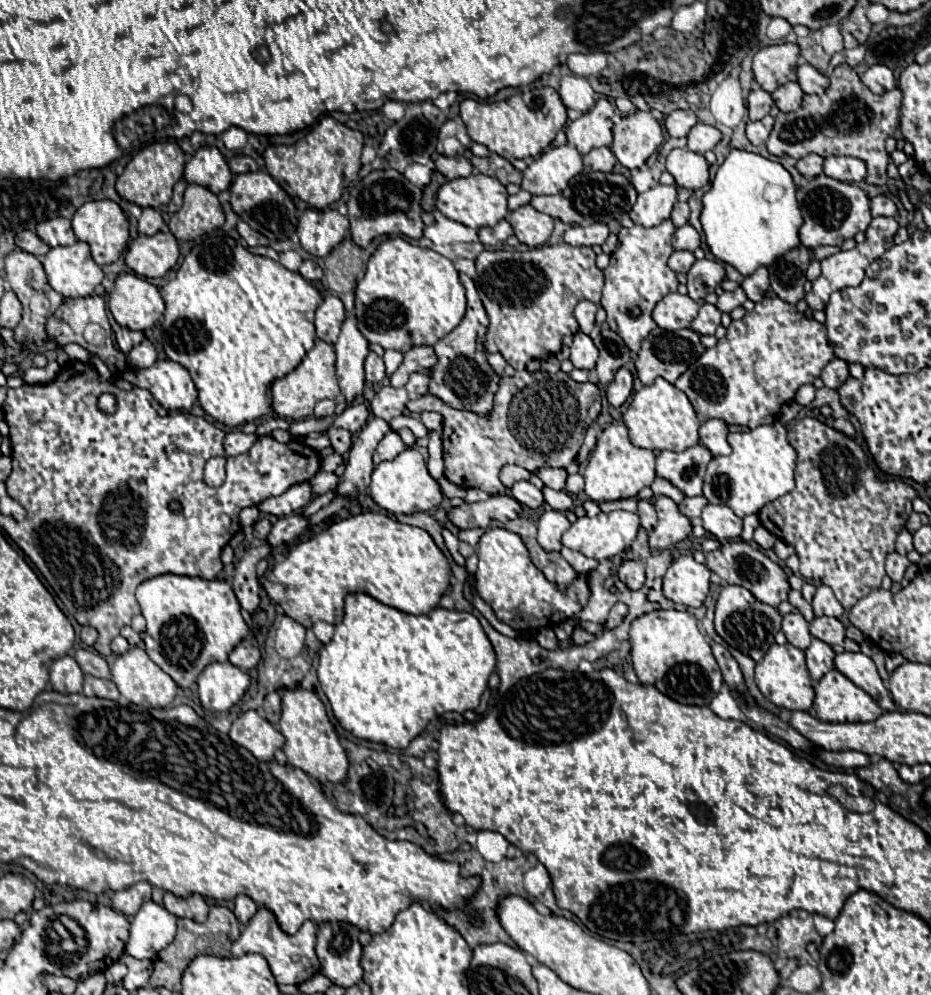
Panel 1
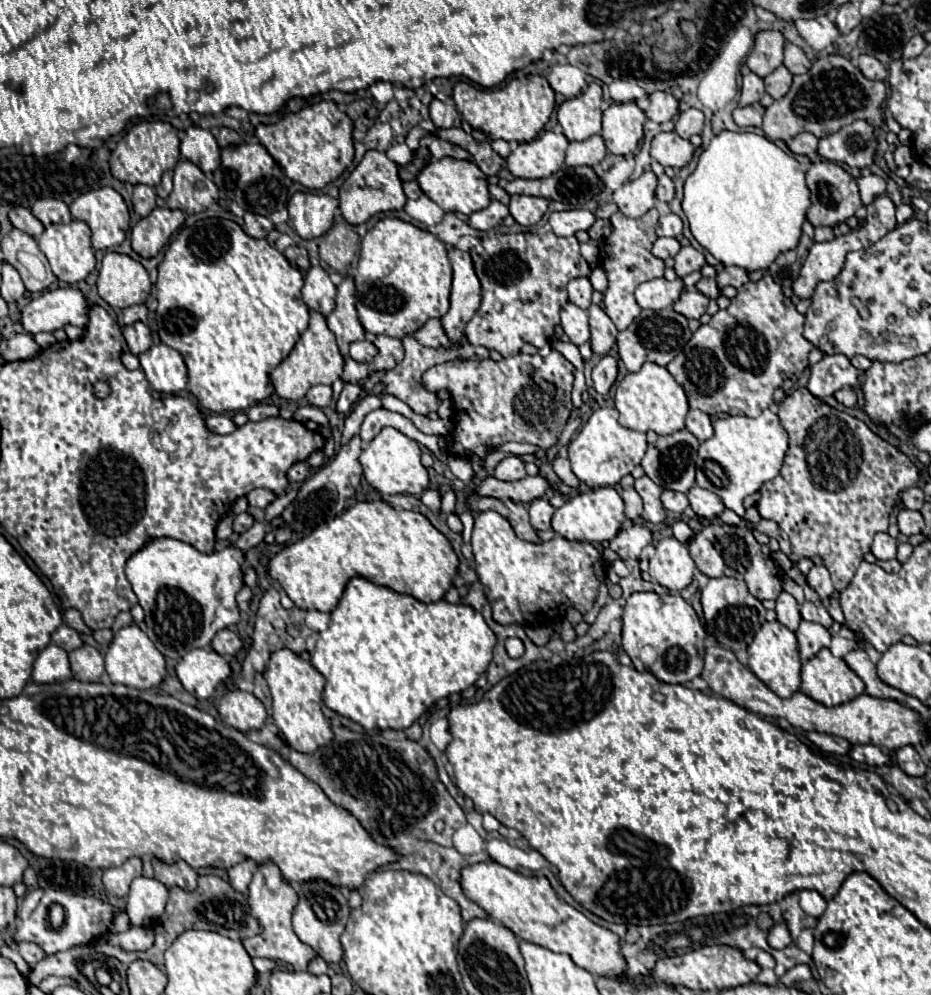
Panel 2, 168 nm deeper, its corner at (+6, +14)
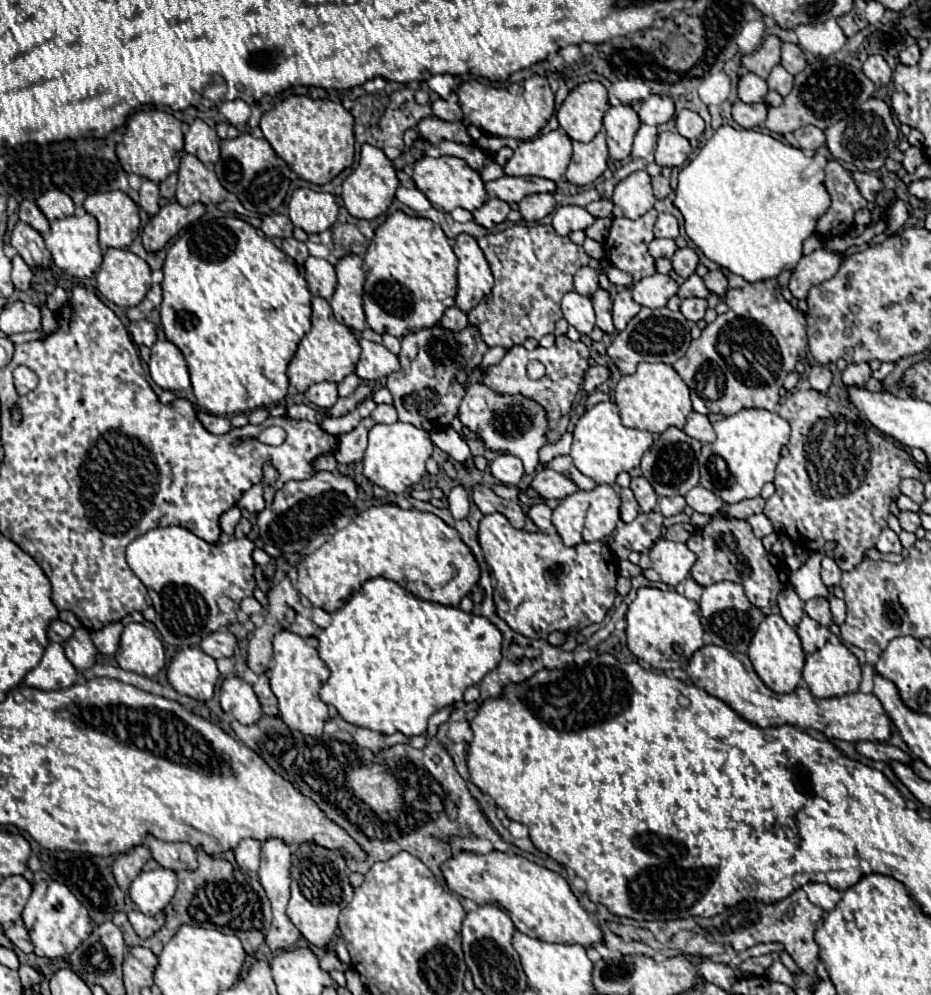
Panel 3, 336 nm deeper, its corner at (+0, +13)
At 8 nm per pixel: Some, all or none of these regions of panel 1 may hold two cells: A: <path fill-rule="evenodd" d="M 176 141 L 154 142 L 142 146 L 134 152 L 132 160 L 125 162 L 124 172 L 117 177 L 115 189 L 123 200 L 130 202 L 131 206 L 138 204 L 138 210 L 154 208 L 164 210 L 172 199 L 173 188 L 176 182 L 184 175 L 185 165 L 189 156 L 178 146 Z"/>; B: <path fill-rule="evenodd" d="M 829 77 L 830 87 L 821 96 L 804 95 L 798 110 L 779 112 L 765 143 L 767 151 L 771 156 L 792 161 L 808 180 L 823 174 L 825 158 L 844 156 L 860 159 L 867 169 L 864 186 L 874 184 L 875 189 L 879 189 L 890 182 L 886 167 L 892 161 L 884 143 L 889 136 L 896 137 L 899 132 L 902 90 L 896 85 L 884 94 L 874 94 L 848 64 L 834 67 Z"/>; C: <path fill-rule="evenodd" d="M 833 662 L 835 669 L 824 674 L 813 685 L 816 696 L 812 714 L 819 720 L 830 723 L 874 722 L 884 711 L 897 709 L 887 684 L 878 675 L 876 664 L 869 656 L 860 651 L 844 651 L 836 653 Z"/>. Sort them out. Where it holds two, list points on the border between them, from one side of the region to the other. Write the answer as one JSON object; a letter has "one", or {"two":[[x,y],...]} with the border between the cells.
{"A":"one","B":{"two":[[823,159],[817,153],[808,153],[793,162]]},"C":{"two":[[834,669],[843,673],[867,692],[883,711]]}}

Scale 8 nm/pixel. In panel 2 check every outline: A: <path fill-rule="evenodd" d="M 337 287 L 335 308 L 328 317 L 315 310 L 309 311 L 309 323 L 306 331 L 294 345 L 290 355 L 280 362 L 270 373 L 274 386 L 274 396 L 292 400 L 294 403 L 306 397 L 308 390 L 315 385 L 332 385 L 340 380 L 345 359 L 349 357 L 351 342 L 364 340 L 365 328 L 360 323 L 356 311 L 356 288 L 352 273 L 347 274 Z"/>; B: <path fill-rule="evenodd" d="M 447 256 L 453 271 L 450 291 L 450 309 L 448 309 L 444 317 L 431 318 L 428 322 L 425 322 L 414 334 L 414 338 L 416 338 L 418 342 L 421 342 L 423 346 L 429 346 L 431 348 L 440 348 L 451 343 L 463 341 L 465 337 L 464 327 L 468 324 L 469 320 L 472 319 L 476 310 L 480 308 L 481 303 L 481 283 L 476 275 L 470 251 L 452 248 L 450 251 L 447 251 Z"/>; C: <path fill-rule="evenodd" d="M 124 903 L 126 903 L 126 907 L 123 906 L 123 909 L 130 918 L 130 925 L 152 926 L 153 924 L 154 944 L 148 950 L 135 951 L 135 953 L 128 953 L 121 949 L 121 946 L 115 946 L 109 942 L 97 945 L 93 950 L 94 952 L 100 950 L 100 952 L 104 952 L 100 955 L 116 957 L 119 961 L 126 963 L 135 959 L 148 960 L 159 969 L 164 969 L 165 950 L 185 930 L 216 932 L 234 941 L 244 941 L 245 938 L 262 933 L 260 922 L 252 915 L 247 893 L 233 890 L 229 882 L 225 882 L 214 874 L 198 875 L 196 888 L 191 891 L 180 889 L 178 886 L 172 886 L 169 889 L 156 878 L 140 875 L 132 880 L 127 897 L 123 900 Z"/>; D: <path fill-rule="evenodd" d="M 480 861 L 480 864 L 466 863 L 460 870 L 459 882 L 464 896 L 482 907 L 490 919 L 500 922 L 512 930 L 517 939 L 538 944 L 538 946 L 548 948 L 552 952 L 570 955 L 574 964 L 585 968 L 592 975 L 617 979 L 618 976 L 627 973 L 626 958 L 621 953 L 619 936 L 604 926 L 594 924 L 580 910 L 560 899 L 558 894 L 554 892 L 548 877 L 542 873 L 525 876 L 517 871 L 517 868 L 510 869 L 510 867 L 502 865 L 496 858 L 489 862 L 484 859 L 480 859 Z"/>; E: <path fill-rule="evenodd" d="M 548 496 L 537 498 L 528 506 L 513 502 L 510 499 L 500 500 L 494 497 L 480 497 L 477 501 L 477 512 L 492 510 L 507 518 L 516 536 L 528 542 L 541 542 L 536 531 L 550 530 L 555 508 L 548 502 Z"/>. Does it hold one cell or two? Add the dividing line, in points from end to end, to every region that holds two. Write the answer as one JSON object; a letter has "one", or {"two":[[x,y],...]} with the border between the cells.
{"A":{"two":[[327,317],[327,327],[335,336],[336,345],[344,359]]},"B":{"two":[[441,318],[441,326],[450,343]]},"C":{"two":[[169,889],[164,909],[153,924]]},"D":"one","E":{"two":[[527,506],[528,521],[535,531]]}}

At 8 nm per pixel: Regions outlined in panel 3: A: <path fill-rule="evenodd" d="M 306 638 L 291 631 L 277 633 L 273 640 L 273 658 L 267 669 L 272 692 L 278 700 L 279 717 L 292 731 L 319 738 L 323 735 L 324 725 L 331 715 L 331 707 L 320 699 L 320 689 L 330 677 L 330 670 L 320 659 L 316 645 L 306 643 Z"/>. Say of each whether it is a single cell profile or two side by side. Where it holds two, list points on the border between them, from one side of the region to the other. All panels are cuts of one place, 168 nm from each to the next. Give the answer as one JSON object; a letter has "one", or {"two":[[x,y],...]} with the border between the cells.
{"A":"one"}

